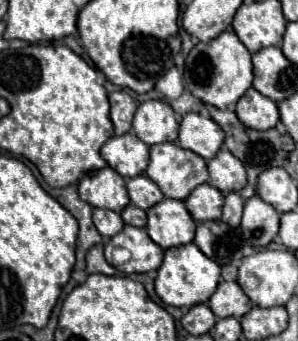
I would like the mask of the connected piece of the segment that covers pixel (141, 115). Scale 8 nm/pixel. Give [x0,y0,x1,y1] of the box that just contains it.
[132,101,178,145]

